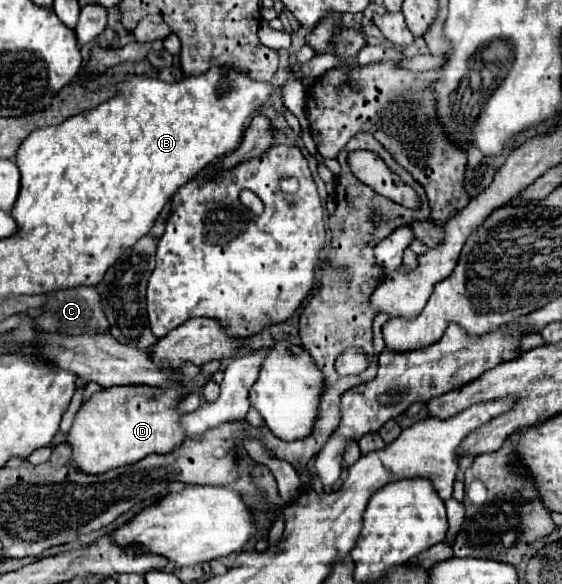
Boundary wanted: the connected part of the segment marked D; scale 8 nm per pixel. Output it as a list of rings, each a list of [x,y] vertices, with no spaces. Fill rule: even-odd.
[[[114,386],[110,390],[102,390],[94,394],[84,406],[80,406],[66,438],[66,444],[70,444],[72,448],[72,464],[88,474],[102,474],[118,466],[134,464],[150,454],[174,452],[174,448],[186,440],[186,436],[182,436],[182,422],[180,422],[182,412],[178,410],[178,404],[180,404],[178,392],[162,392],[158,388],[154,390],[154,388],[136,388],[136,386],[132,388]]]

